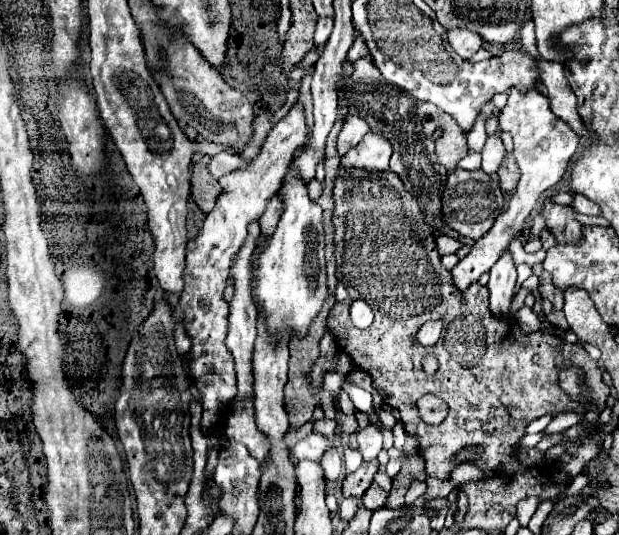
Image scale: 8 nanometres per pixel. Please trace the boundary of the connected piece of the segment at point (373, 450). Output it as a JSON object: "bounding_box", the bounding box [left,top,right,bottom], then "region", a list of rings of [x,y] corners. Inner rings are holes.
{"bounding_box":[357,423,383,461],"region":[[[369,423],[365,429],[357,431],[357,451],[363,455],[365,461],[369,459],[377,459],[379,451],[383,449],[383,433],[381,427],[375,423]]]}

